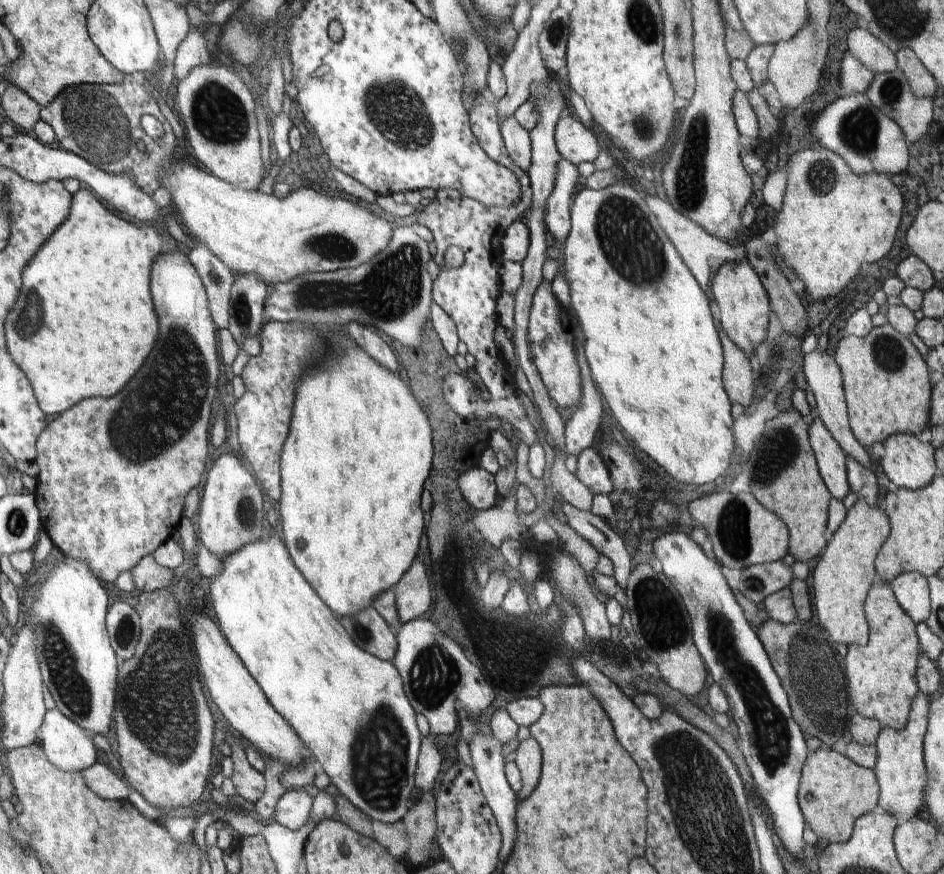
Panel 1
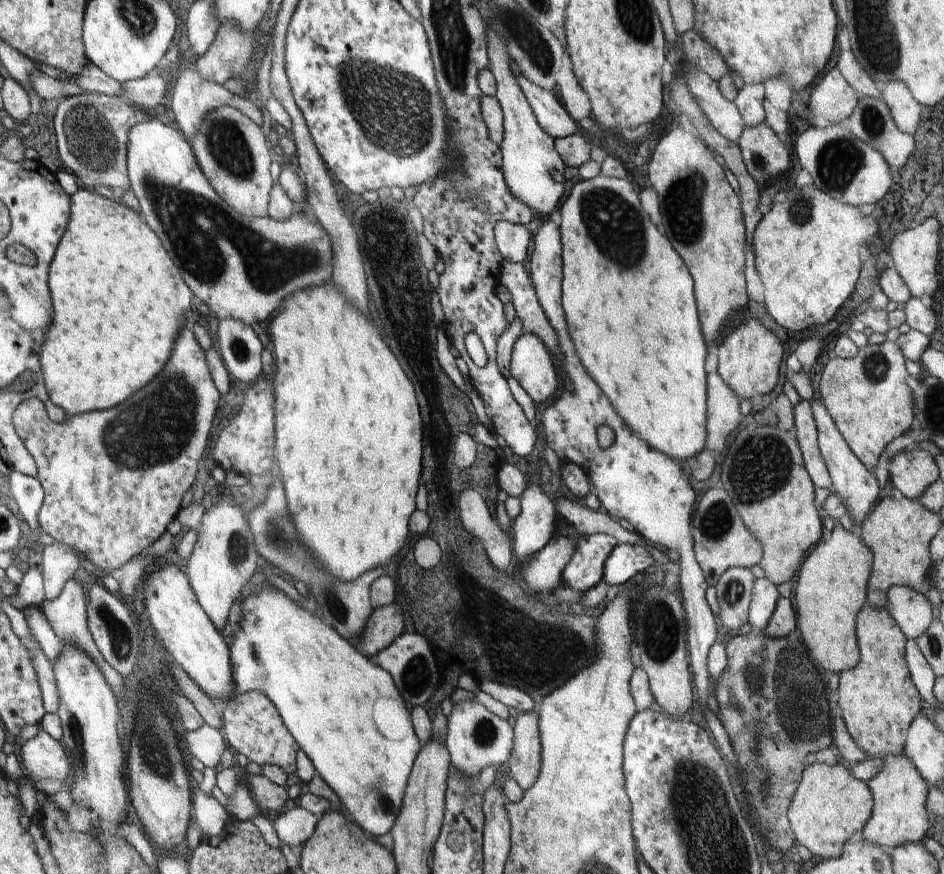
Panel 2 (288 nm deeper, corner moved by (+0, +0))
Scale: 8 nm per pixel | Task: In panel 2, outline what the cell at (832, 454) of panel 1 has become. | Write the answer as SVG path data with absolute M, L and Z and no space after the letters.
M801 400L799 404L793 406L793 424L795 424L795 438L803 456L803 466L819 490L829 490L831 480L829 472L825 468L825 462L821 460L819 452L819 442L817 442L817 426L813 420L813 410L807 400Z

